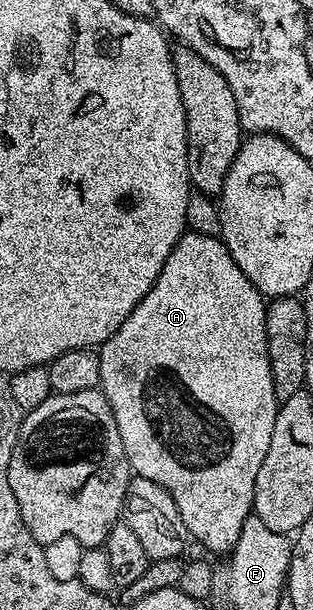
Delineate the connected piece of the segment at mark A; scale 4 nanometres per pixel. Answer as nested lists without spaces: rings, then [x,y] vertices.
[[[187,231],[178,240],[176,247],[172,247],[172,255],[168,255],[168,259],[156,279],[156,283],[148,291],[148,295],[144,295],[144,299],[136,305],[132,311],[132,315],[128,315],[128,319],[124,319],[124,323],[120,323],[118,330],[98,349],[98,358],[100,359],[100,388],[112,407],[112,415],[116,419],[116,427],[120,431],[120,443],[124,443],[124,455],[128,459],[131,470],[139,477],[152,479],[152,483],[164,487],[164,491],[168,491],[168,495],[172,495],[172,503],[176,503],[176,507],[180,510],[180,519],[184,519],[184,527],[188,527],[191,538],[195,542],[199,541],[210,553],[223,553],[223,555],[226,555],[236,547],[241,528],[244,527],[245,521],[252,515],[256,475],[260,475],[260,463],[264,463],[264,455],[268,455],[268,443],[272,443],[272,427],[276,427],[276,415],[278,414],[280,402],[276,391],[272,387],[272,371],[270,370],[268,347],[266,346],[266,306],[267,302],[264,300],[262,292],[250,282],[248,275],[244,275],[244,271],[240,271],[240,267],[236,267],[236,259],[232,259],[232,255],[228,251],[226,244],[222,242],[221,237],[209,237],[203,233],[191,233]]]

